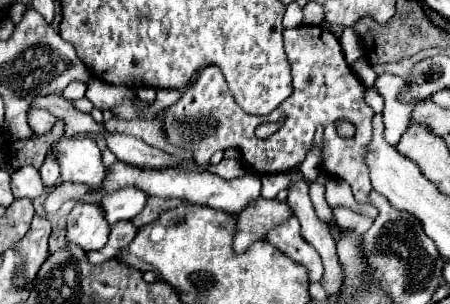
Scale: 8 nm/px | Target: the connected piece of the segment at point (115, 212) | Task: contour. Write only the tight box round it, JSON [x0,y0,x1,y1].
[100,188,146,224]

